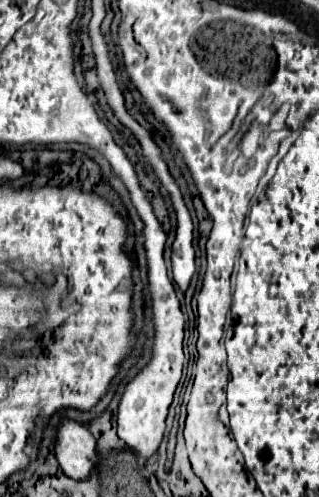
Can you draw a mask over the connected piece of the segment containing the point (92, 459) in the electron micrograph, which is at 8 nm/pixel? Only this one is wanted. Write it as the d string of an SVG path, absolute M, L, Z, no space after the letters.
M65 419L59 429L55 455L67 477L87 481L97 465L97 441L87 427Z

